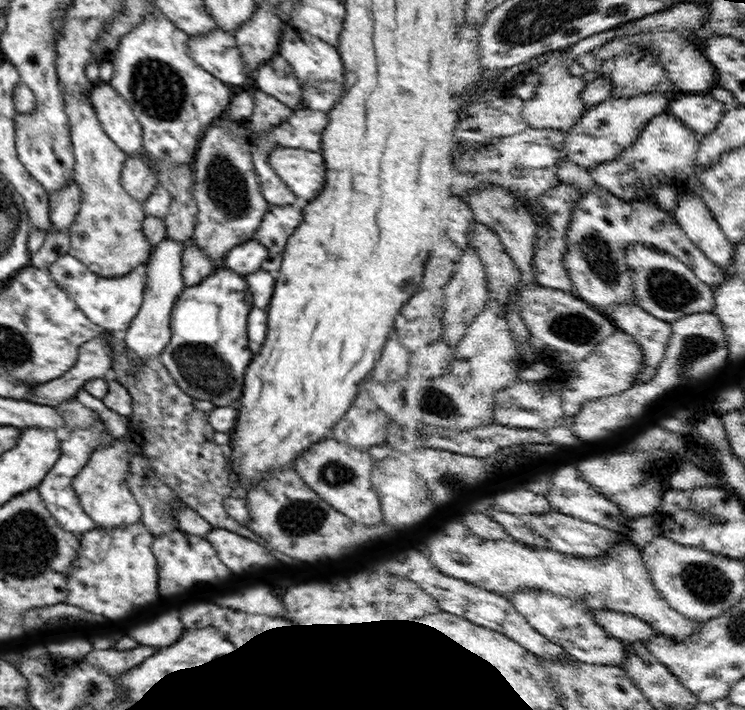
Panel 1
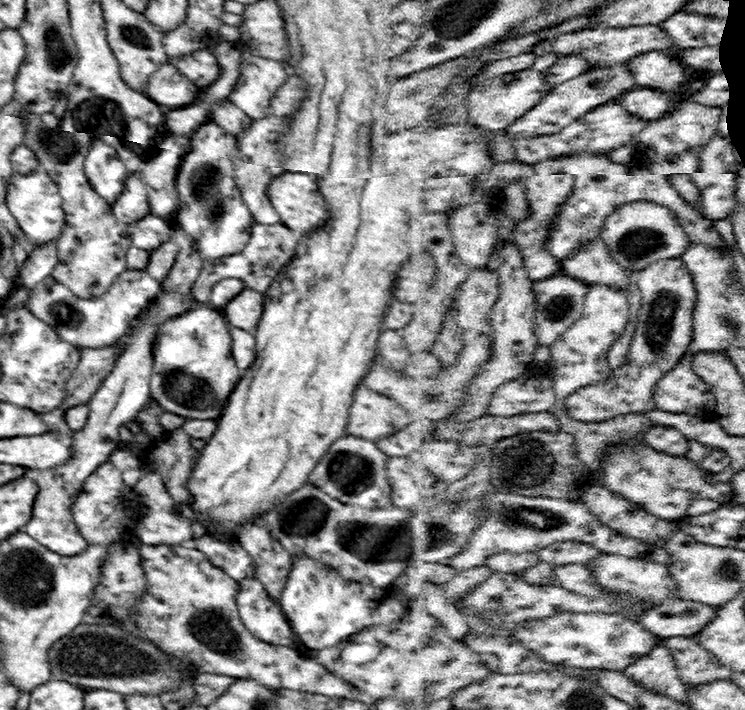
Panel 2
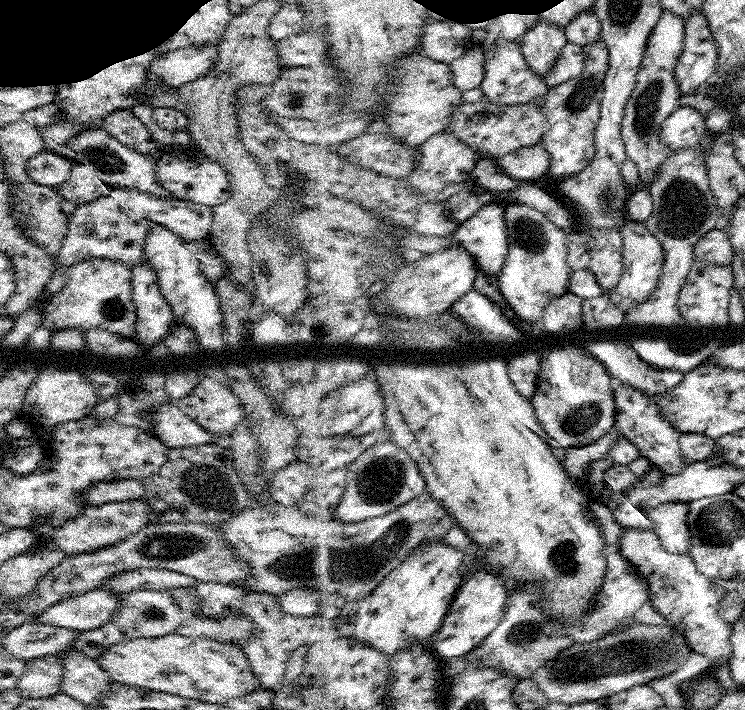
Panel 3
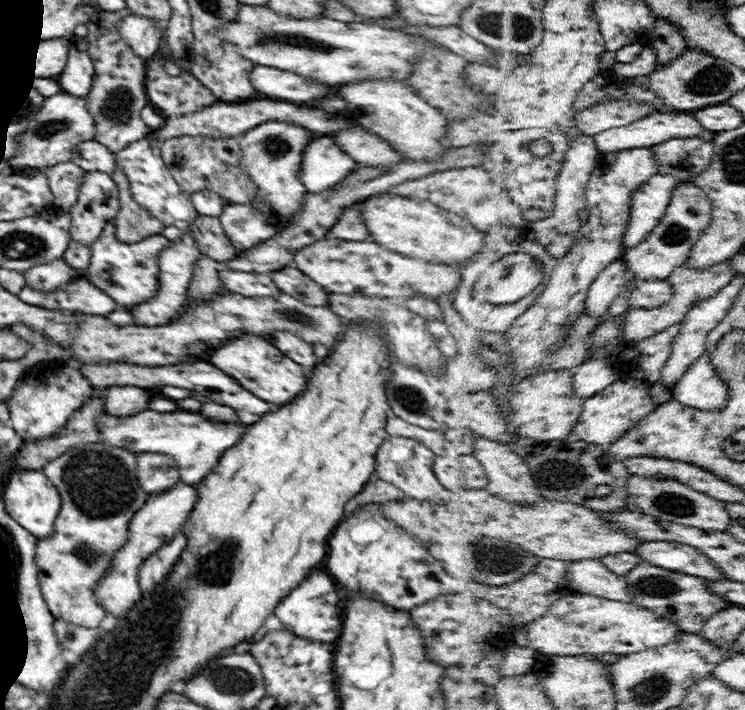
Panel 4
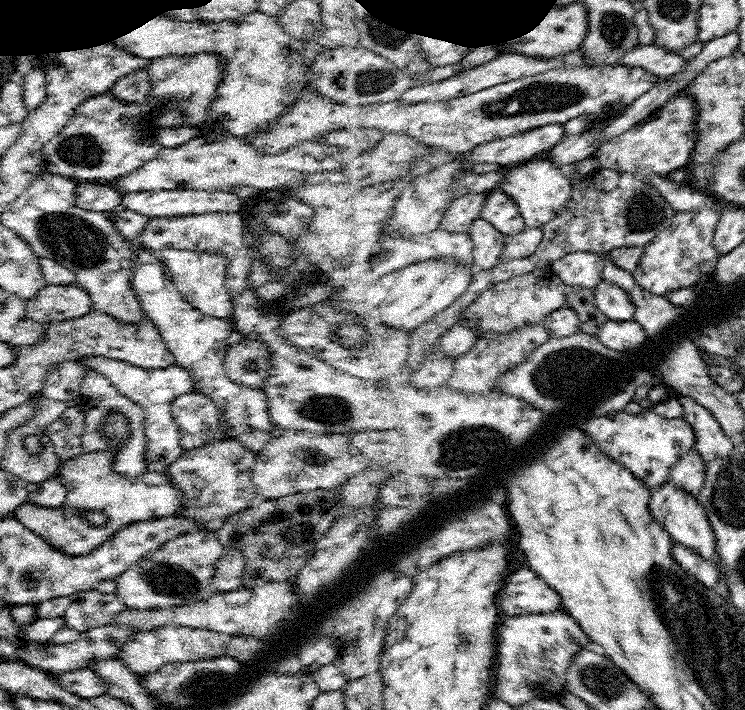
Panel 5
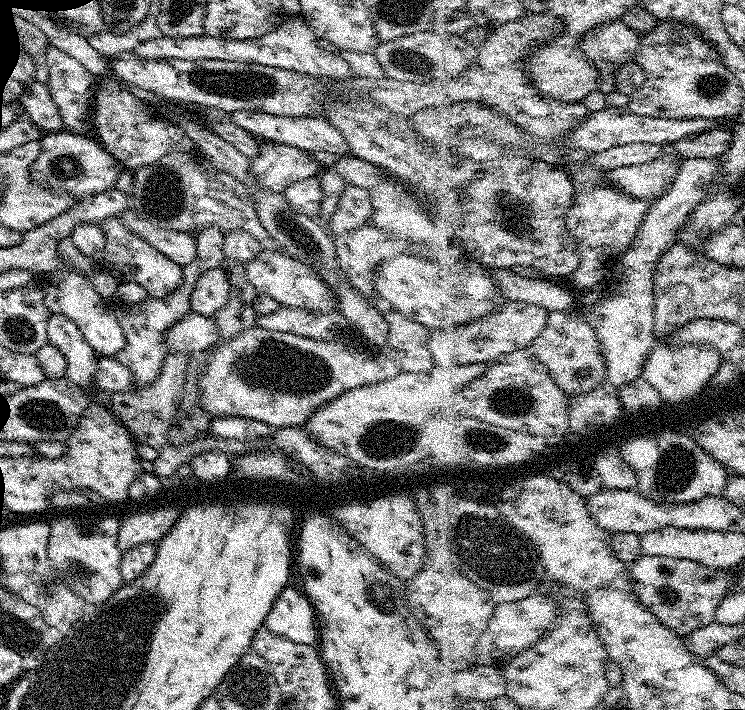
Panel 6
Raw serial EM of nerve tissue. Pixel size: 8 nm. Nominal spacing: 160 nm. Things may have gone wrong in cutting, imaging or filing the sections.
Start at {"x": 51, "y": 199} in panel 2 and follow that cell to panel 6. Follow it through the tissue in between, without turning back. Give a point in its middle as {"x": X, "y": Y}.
{"x": 81, "y": 366}

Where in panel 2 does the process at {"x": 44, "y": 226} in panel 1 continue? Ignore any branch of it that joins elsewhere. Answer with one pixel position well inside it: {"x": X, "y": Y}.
{"x": 7, "y": 131}

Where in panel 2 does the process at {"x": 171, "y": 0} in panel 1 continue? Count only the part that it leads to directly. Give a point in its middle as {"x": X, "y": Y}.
{"x": 138, "y": 46}

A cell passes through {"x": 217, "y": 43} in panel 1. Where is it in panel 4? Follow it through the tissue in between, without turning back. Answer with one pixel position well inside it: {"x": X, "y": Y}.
{"x": 277, "y": 84}

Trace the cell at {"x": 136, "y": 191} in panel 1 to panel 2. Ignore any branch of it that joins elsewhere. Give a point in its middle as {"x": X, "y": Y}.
{"x": 133, "y": 205}

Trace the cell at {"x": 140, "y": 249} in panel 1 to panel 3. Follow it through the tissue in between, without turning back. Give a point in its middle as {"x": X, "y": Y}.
{"x": 683, "y": 211}

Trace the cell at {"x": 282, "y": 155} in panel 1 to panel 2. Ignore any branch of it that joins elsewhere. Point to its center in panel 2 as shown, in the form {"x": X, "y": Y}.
{"x": 298, "y": 200}

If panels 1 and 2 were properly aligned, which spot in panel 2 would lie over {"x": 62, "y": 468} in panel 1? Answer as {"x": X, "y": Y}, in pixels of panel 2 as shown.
{"x": 50, "y": 499}

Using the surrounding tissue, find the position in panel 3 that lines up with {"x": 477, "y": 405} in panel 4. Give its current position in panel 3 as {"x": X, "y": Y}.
{"x": 286, "y": 405}

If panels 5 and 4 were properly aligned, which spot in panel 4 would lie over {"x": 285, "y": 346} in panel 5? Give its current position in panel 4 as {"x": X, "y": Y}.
{"x": 566, "y": 282}

